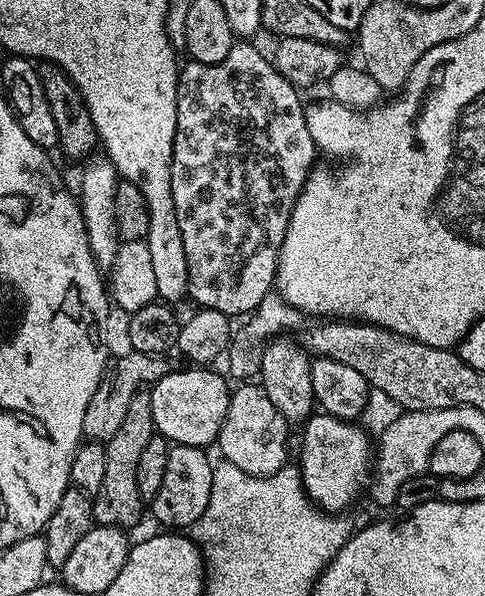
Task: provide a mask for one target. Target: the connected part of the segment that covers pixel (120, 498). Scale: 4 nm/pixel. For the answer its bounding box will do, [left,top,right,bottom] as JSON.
[93,390,156,529]

